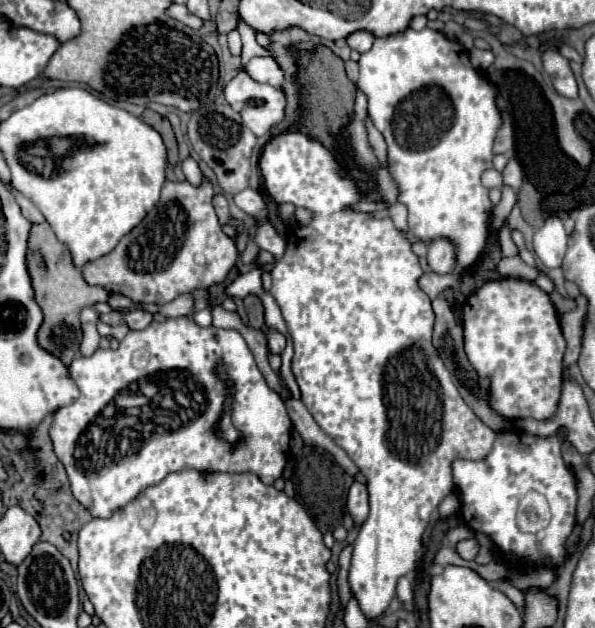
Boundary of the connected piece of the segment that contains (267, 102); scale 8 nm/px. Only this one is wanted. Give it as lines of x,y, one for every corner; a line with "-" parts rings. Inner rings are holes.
245,69
227,83
225,99
257,137
267,135
285,119
287,95
279,87
257,83
247,77

